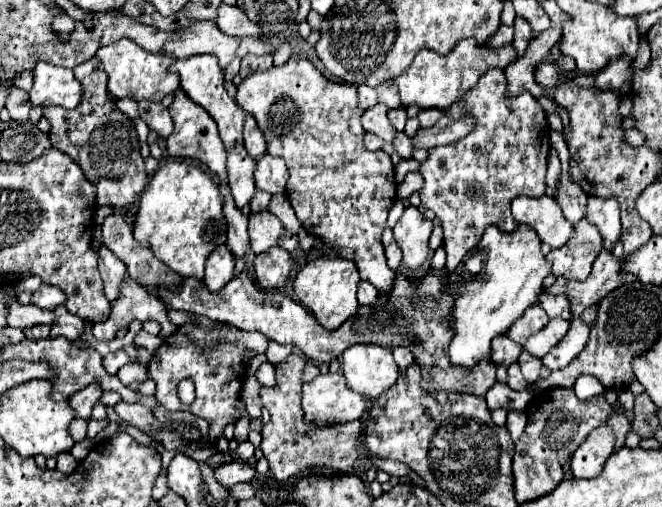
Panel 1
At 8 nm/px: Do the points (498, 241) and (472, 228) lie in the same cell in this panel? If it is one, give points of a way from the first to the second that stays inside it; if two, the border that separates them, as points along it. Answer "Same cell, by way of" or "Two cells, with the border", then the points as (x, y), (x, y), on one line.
Two cells, with the border (459, 266), (460, 262), (480, 242), (484, 232), (490, 226), (494, 225), (499, 229), (503, 229), (503, 231), (511, 232), (516, 230), (519, 225)

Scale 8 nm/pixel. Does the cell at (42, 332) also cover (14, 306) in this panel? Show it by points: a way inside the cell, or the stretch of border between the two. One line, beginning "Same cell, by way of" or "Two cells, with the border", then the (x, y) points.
Two cells, with the border (23, 329), (37, 325), (50, 326)

